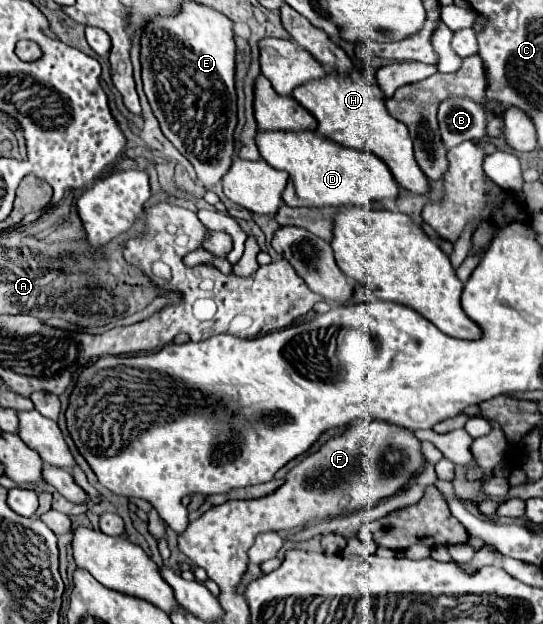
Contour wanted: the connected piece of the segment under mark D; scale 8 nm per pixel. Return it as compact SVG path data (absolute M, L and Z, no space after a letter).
M260 131L256 143L262 159L274 169L282 169L290 175L282 199L290 207L344 207L344 205L368 205L372 201L394 201L400 187L390 173L388 165L380 157L368 151L348 149L324 139L318 131L284 133L284 131Z

